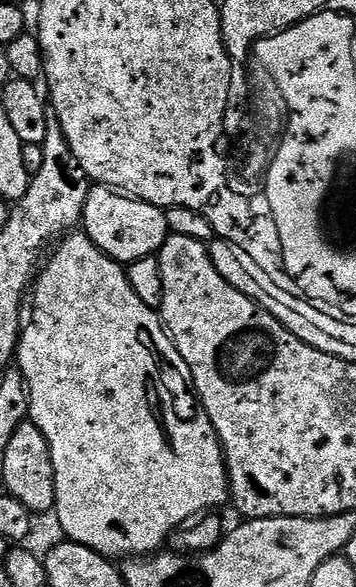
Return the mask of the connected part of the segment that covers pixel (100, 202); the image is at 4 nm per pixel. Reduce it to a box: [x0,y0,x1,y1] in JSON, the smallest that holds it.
[83,185,171,264]

